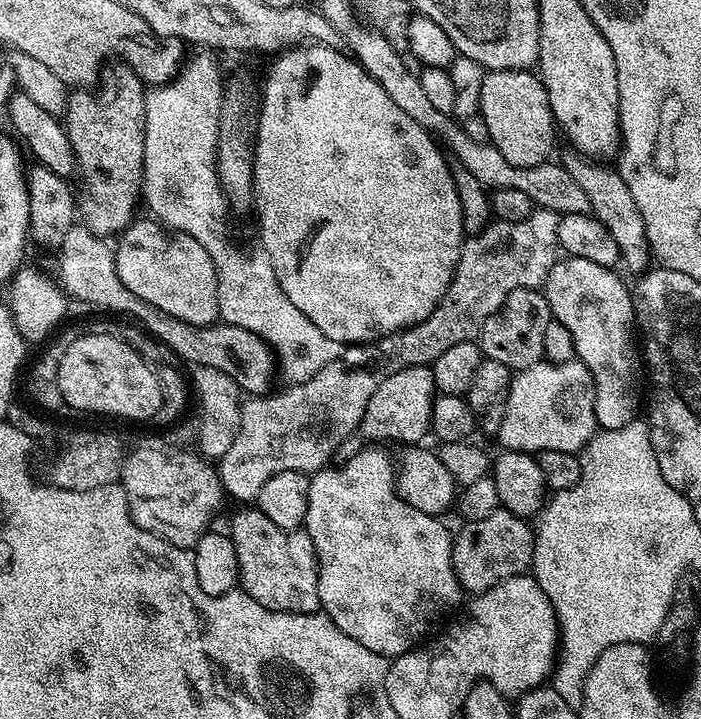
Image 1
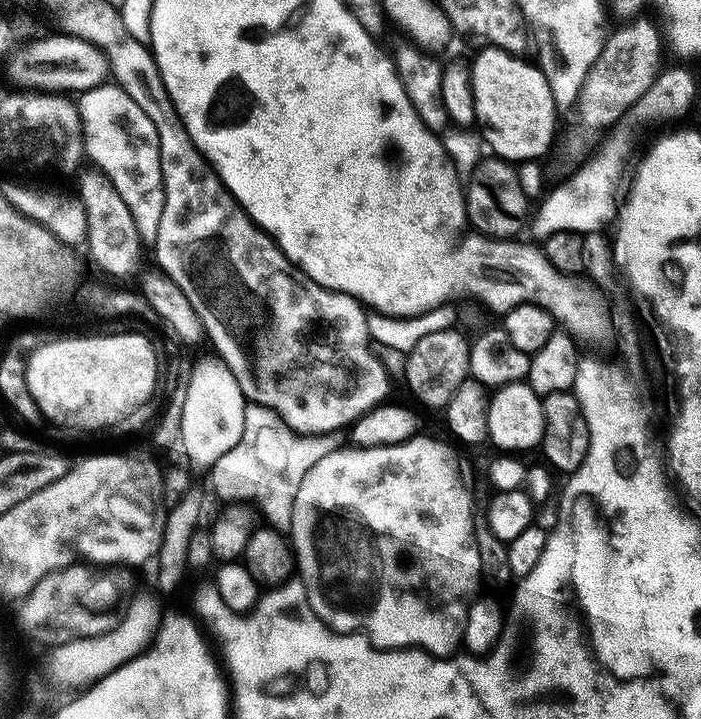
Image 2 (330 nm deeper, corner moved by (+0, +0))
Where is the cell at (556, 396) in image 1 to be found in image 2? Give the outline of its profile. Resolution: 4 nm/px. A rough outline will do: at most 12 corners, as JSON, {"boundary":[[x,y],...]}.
{"boundary":[[343,446],[290,543],[333,632],[448,658],[482,577],[460,456]]}

